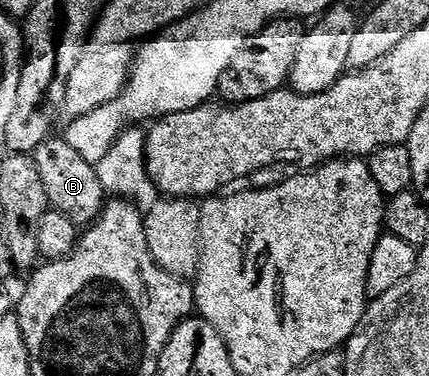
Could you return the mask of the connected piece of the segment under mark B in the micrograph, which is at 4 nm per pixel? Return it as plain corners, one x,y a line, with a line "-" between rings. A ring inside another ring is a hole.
52,136
42,142
35,149
33,157
37,172
41,175
41,184
45,184
48,203
69,216
69,220
73,220
80,228
86,228
97,221
105,205
105,193
92,162
85,160
85,156
80,156
63,136

